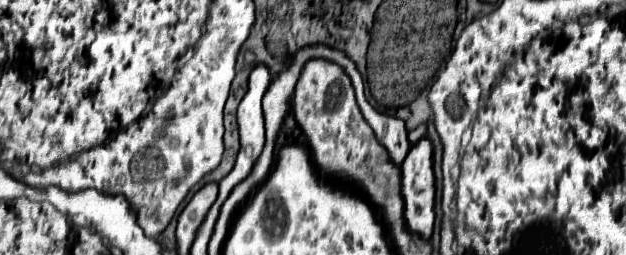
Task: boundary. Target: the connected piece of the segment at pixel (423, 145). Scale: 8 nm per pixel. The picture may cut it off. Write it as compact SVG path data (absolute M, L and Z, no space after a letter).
M420 138L408 152L402 162L402 196L406 202L406 224L410 232L420 234L422 238L430 238L434 226L434 198L436 198L436 178L434 178L434 158L432 158L432 142L430 138Z

